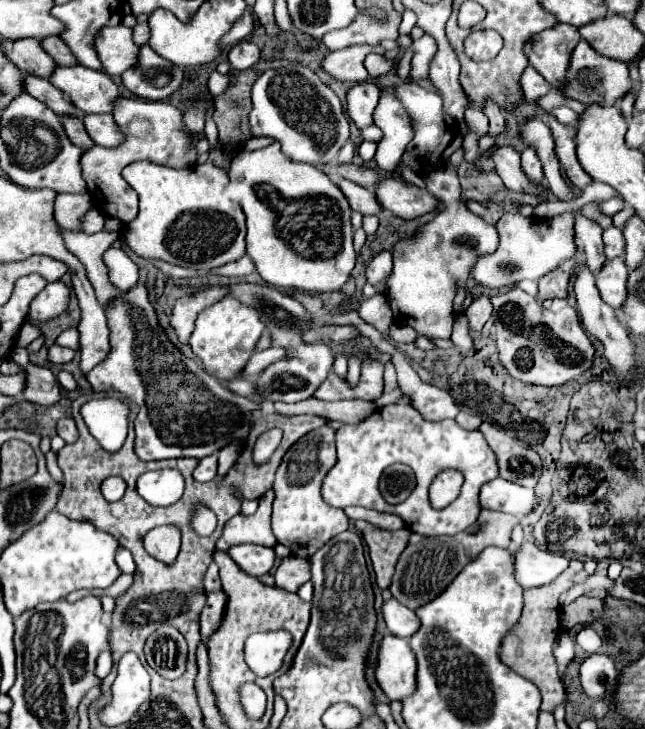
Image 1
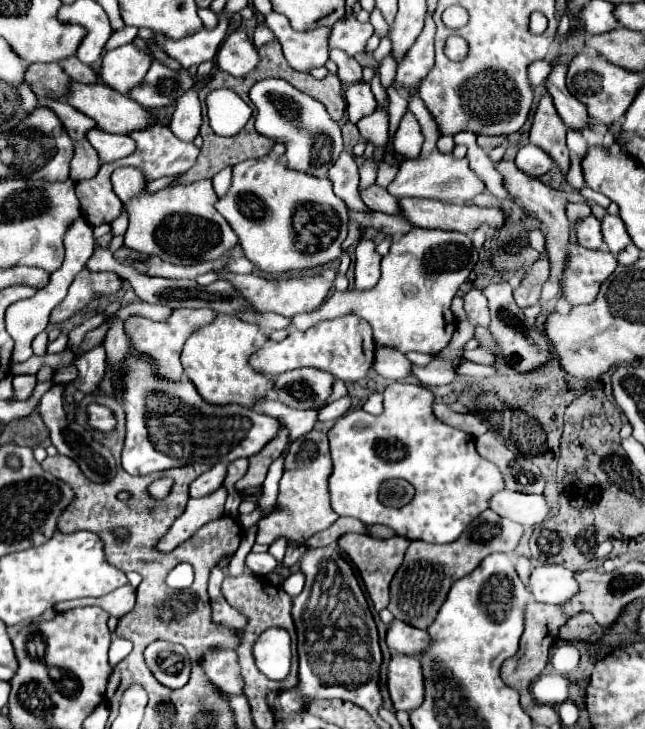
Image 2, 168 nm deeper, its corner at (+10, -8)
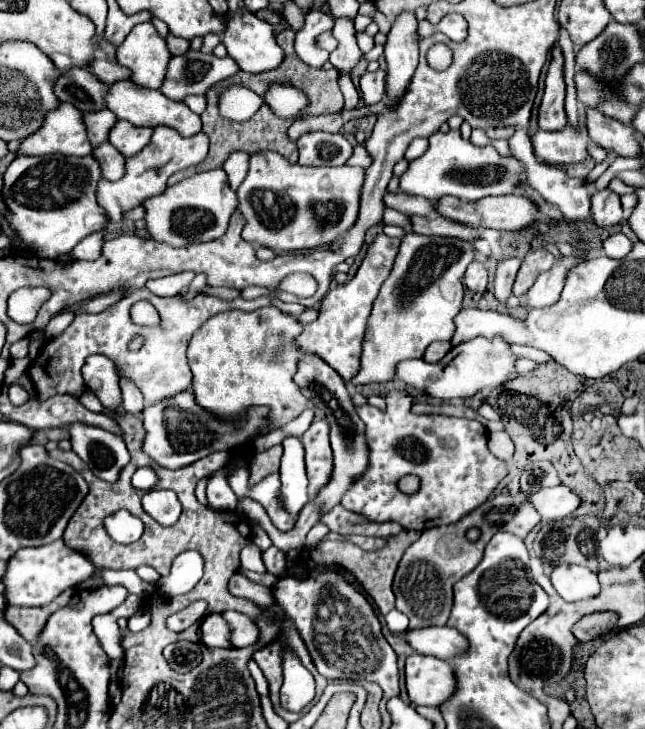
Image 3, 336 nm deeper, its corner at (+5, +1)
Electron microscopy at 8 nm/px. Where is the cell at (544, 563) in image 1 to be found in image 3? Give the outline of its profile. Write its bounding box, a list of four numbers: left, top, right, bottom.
[551,564,599,602]

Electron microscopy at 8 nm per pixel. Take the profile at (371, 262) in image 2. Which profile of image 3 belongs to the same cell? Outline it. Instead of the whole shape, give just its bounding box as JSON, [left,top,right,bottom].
[299,234,399,382]

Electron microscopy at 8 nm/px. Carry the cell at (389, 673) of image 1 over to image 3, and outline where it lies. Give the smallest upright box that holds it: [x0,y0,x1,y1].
[405,654,455,708]

